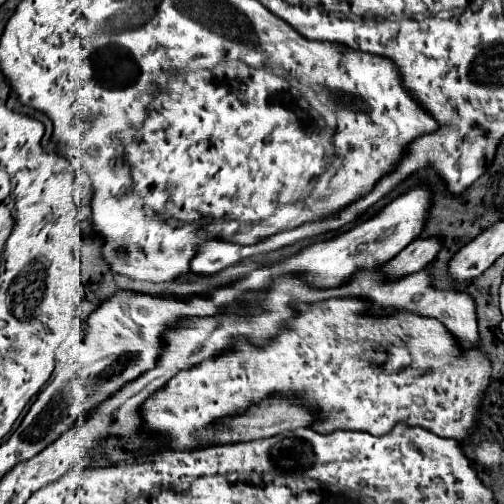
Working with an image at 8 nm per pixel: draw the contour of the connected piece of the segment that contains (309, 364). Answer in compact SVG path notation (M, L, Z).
M330 299L320 301L318 305L296 305L298 317L294 321L286 321L284 329L268 347L250 349L244 339L238 339L236 351L226 353L226 357L204 361L202 365L186 369L178 373L178 377L170 379L166 387L162 387L154 397L150 397L150 401L146 401L146 405L142 405L142 417L146 425L154 431L174 435L176 439L172 443L172 449L192 447L192 441L188 437L194 429L204 429L220 417L230 417L234 413L246 411L246 407L250 407L254 401L260 401L274 391L290 391L296 393L300 399L314 403L322 411L322 421L312 425L312 429L318 433L352 429L368 431L372 435L386 435L396 423L404 421L406 425L424 427L440 437L452 437L456 441L466 439L474 429L478 405L490 383L492 369L484 353L480 353L478 349L462 353L454 337L450 337L450 333L446 333L446 329L442 329L438 321L411 313L384 319L376 329L376 325L370 323L370 317L364 317L366 307L368 303L360 299Z

